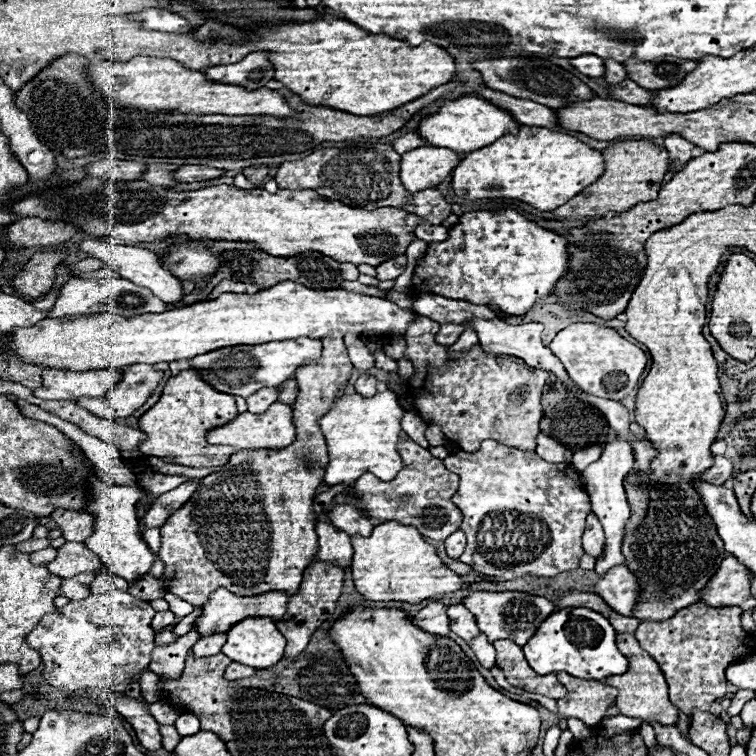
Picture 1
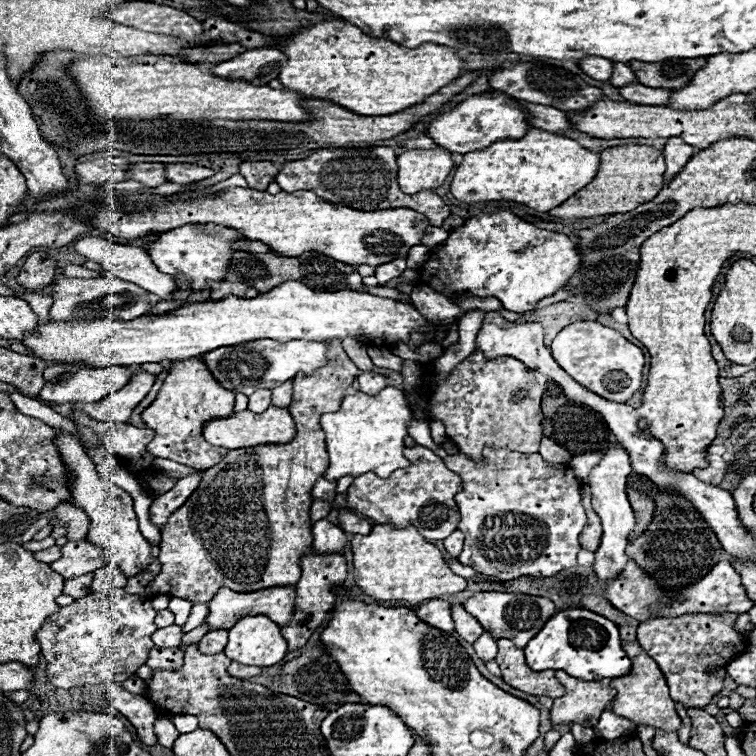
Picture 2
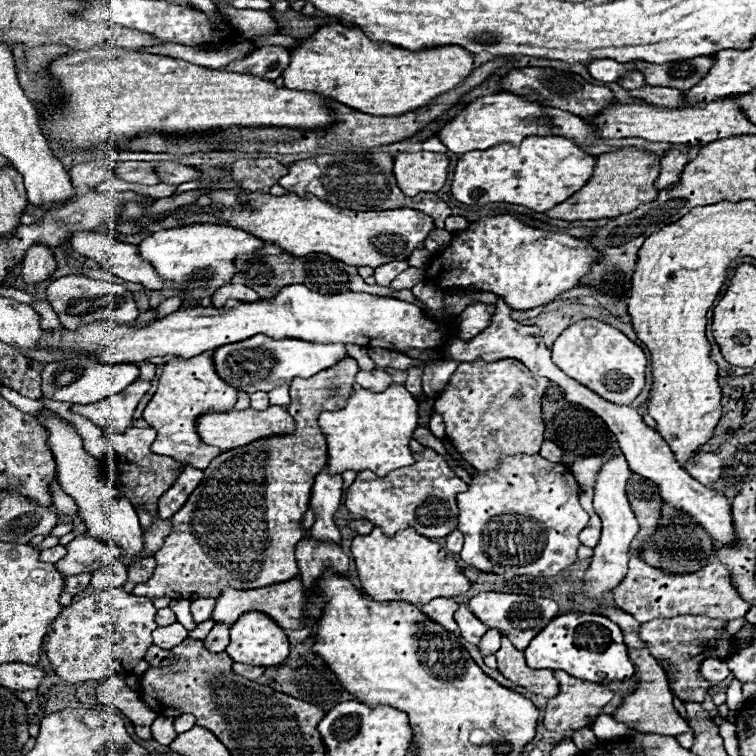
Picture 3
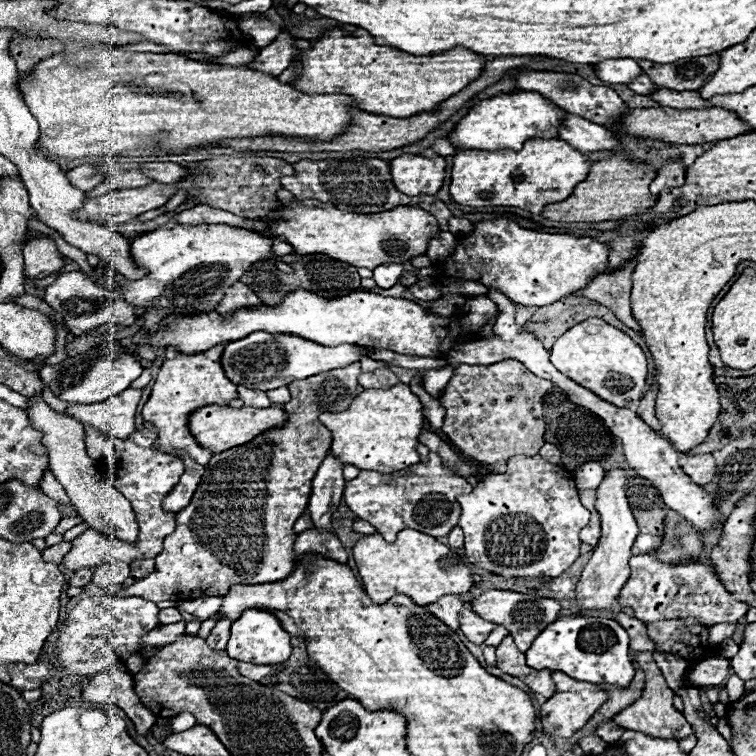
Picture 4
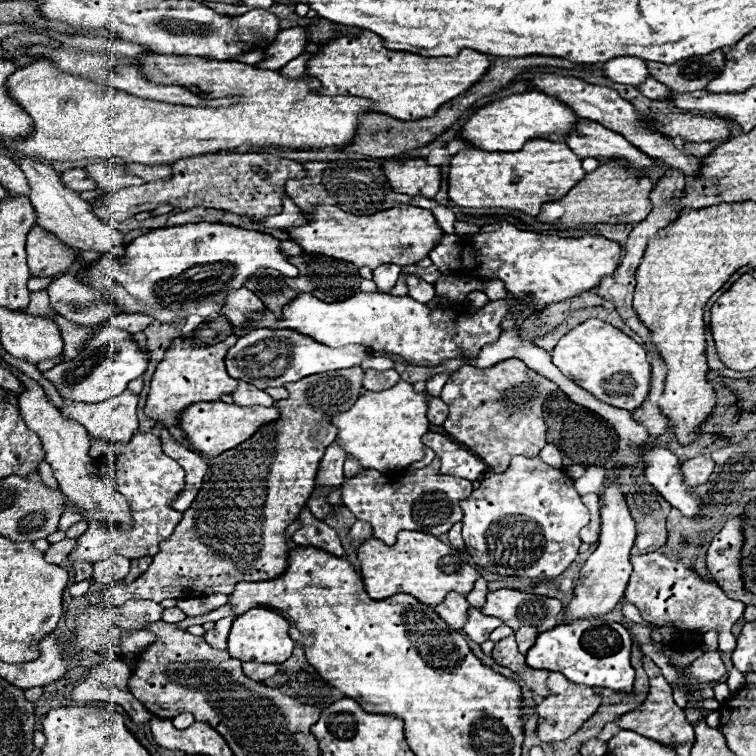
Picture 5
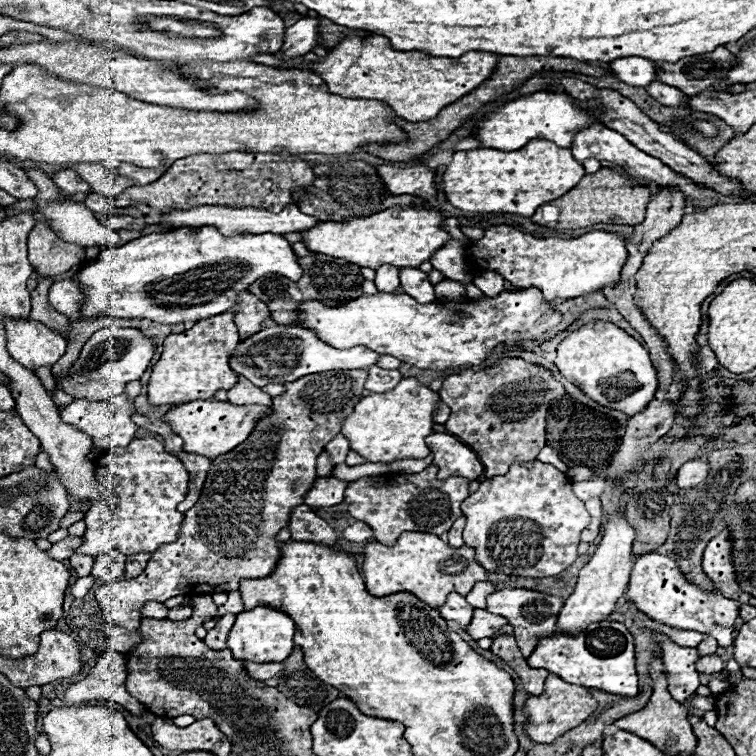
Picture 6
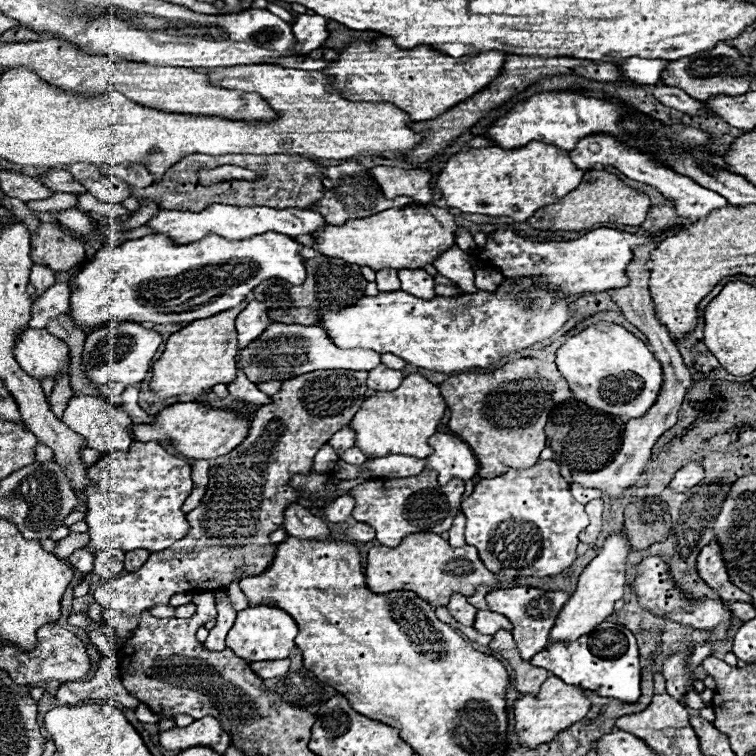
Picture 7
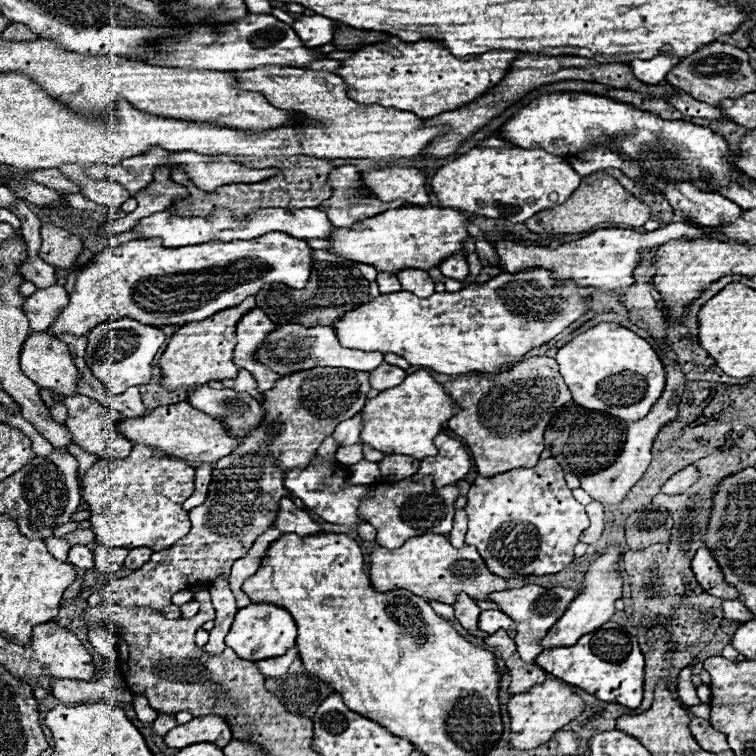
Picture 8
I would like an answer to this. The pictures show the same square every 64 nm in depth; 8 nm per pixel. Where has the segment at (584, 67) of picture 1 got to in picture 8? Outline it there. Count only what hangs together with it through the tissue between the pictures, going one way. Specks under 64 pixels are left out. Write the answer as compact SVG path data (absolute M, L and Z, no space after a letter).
M660 54L656 58L650 58L650 60L632 60L630 66L632 66L632 72L634 76L644 82L644 84L660 84L664 82L666 74L680 62L680 58L676 56L666 56L666 54Z

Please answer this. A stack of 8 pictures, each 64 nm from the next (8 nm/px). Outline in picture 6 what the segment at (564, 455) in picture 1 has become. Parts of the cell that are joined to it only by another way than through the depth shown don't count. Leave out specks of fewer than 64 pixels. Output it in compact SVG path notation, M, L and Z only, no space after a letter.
M546 446L546 450L538 454L538 460L540 460L540 462L546 462L546 464L552 464L552 466L556 466L556 468L560 468L560 471L563 473L566 473L568 470L566 464L558 458L558 452L556 452L554 448L550 448L550 446Z

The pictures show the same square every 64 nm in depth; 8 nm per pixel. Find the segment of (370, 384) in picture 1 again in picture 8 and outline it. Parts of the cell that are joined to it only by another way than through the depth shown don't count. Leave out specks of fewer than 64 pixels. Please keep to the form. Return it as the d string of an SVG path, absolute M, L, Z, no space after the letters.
M382 364L380 368L372 370L370 374L370 384L372 388L376 388L378 392L382 390L388 390L390 386L398 386L402 384L406 378L406 372L402 368L396 368L396 366L390 366L390 364Z

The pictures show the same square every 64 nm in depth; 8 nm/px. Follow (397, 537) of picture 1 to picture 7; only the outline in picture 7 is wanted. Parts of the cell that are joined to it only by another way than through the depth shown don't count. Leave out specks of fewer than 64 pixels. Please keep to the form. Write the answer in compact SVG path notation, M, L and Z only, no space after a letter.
M432 532L410 534L396 548L372 546L368 550L366 582L370 590L376 594L412 590L432 606L446 606L454 592L472 596L480 586L500 588L500 580L496 580L496 576L490 570L486 570L474 546L466 544L462 548L452 548L442 536Z

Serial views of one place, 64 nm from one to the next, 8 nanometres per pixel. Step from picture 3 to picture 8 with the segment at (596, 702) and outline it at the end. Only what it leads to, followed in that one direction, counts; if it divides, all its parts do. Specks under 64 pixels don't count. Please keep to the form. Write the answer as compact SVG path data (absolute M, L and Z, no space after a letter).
M546 680L540 686L534 686L532 692L516 694L506 704L510 716L510 740L508 744L516 750L536 748L552 738L564 724L576 718L584 710L584 700L574 694L572 686L566 686L560 680Z

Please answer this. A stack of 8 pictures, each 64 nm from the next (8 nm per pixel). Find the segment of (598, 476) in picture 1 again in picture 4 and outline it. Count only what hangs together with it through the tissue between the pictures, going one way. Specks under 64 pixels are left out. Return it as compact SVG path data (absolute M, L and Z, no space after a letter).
M614 466L606 472L604 482L598 486L596 494L596 510L602 518L602 536L598 546L592 552L592 558L588 560L588 564L582 570L580 582L576 584L576 602L580 604L580 614L584 610L610 610L612 604L616 602L616 598L620 596L620 586L624 586L624 582L628 580L630 574L630 566L628 560L632 556L630 548L638 536L638 526L636 520L632 516L632 510L628 506L626 500L626 472L622 466Z

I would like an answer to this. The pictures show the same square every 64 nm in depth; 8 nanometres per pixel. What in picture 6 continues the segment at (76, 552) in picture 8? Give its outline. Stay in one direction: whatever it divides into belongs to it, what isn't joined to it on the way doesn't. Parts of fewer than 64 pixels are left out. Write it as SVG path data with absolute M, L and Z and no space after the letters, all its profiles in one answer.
M72 554L68 558L70 566L74 568L74 572L82 578L82 576L90 576L92 566L94 566L94 558L92 556L84 556L84 554Z

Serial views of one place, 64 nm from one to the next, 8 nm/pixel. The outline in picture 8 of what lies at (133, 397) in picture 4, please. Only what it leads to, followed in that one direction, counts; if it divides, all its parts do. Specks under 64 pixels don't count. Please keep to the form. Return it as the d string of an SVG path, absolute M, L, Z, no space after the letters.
M76 394L72 398L62 398L62 404L68 408L68 420L66 426L74 438L74 444L80 446L86 452L96 454L98 460L104 458L126 458L132 450L132 442L128 442L118 430L116 430L116 418L120 418L120 414L108 406L102 406L100 402Z

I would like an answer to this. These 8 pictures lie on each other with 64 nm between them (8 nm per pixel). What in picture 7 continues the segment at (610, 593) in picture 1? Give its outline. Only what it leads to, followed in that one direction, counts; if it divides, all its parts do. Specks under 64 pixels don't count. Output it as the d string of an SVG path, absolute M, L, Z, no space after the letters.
M646 558L640 566L638 566L638 574L636 580L632 584L634 592L638 594L640 606L646 610L652 610L658 616L670 618L674 622L682 622L682 624L690 624L694 628L700 630L710 630L712 634L716 634L718 638L726 636L726 630L730 628L730 610L726 606L726 602L714 602L714 600L704 600L704 602L688 602L688 598L672 584L670 574L668 574L668 566L662 558Z

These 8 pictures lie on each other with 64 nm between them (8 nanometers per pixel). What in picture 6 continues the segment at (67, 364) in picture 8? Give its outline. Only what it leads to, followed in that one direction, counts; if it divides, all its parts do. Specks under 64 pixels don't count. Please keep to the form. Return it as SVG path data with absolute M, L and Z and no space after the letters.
M8 320L6 322L6 338L8 338L8 352L10 356L20 362L24 368L36 372L44 366L54 366L66 352L66 340L46 328L42 322L36 320Z

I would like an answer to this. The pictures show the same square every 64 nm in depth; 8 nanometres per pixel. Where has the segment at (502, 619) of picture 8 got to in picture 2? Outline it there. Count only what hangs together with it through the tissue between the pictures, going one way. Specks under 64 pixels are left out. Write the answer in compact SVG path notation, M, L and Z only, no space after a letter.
M454 604L452 606L452 618L454 618L454 624L456 624L456 632L466 642L474 644L484 634L484 628L480 626L480 622L472 614L468 614L462 604Z

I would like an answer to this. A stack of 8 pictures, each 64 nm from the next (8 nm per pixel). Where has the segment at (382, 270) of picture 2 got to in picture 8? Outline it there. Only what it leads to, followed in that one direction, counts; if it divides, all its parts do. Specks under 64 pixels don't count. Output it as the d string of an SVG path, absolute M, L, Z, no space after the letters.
M380 272L376 282L378 282L382 294L386 294L386 292L400 292L402 290L402 286L400 286L400 282L398 282L394 272Z

